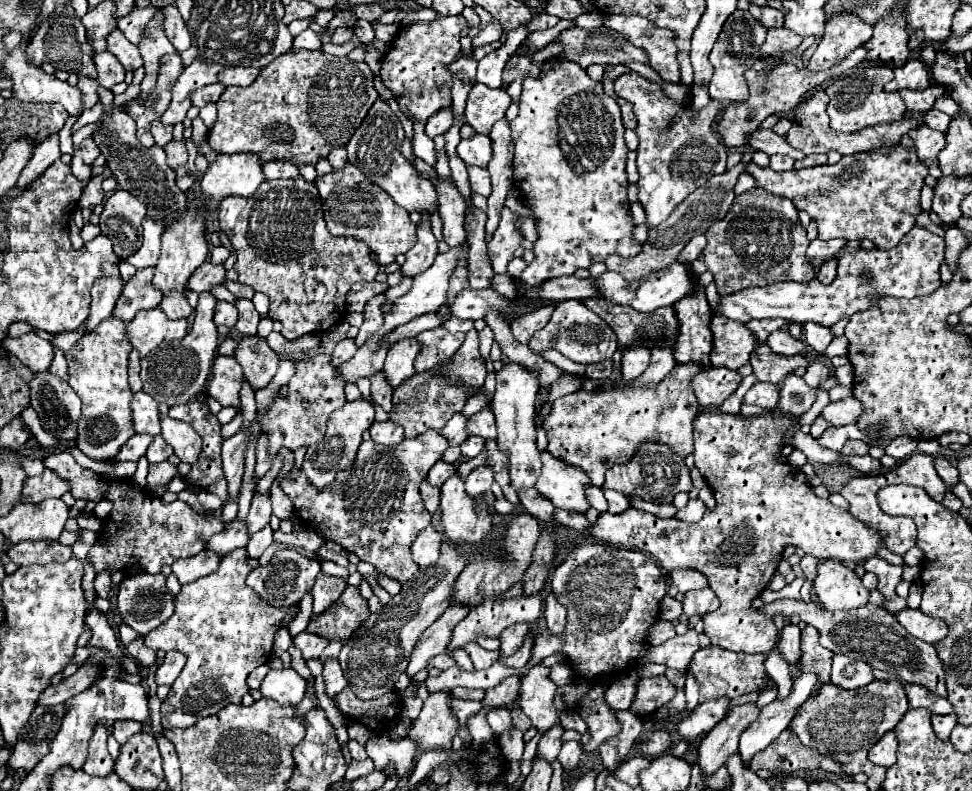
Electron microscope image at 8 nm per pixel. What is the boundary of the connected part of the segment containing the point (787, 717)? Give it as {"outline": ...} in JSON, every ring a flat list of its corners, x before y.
{"outline":[[801,675,801,679,795,679,791,695,785,701,773,701,765,709,761,709,759,717,741,733,739,755,745,767,749,767,755,753,763,751,791,723,791,719,795,717,795,709,799,709,801,703,809,699,813,683,817,683,813,675]]}

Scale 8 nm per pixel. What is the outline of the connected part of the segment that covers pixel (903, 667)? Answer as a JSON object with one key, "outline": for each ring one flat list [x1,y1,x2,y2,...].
{"outline":[[779,599,779,601,765,605,761,611,765,611,771,617,775,613,781,613,783,617,797,613,797,615,801,615,801,621,817,627,821,645,831,649,833,653,841,653,841,655,847,655,851,659,861,659,861,661,869,663,873,669,893,673,905,683,921,683,929,691,933,691,935,695,945,697,945,671,943,671,943,663,937,659,935,647,909,635,897,623,895,615,891,615,883,607,867,603,865,607,859,607,853,611,829,613,815,601,805,603,803,599]]}

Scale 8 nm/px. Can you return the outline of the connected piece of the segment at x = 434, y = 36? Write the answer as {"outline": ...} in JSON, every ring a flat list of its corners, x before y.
{"outline":[[449,17,413,23,399,29,399,35,393,39,389,51,383,57,381,79,383,85,393,95,397,95,399,107,405,115,427,121,439,109,451,107,451,73,447,71,447,65,455,61,461,49,459,33,463,27,463,17]]}

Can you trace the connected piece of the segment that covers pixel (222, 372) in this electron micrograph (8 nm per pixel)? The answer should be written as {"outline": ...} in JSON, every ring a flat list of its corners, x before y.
{"outline":[[217,355,207,379,207,393,223,407,239,407,239,389,243,385,243,369,235,357]]}

